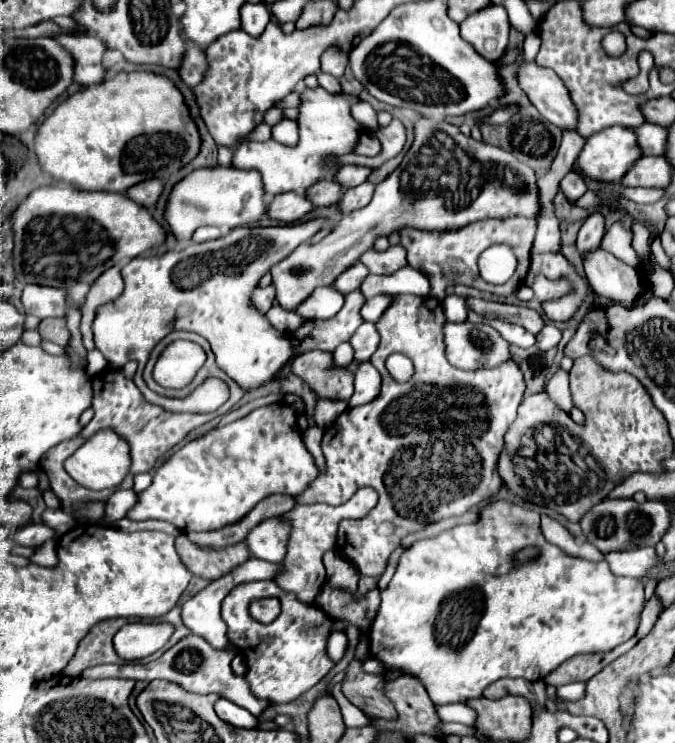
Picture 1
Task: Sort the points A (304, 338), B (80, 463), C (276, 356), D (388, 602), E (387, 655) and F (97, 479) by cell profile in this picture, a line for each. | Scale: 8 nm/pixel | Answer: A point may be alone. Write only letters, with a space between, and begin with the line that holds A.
A
B F
C
D E

